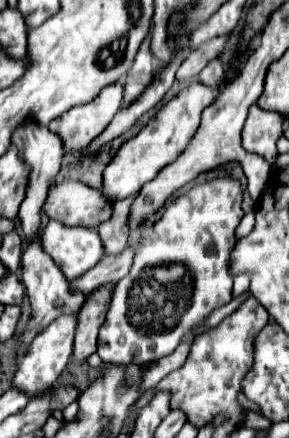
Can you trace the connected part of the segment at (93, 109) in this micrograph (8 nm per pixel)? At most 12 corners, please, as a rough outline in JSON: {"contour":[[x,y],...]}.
{"contour":[[108,85],[88,105],[50,121],[64,155],[80,153],[112,121],[124,87]]}

